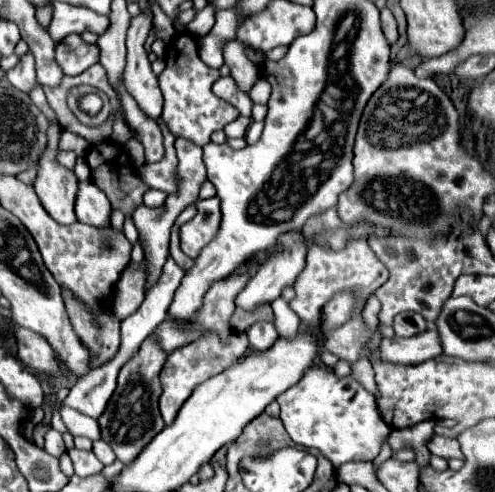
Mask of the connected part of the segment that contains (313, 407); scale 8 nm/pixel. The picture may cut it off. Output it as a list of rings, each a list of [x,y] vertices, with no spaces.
[[[325,367],[309,369],[297,385],[293,385],[291,389],[287,389],[277,397],[277,403],[281,405],[281,421],[289,437],[297,445],[303,445],[307,449],[311,447],[319,449],[335,467],[347,461],[373,461],[379,455],[383,441],[391,433],[387,423],[383,423],[383,419],[379,417],[379,411],[375,407],[375,397],[353,377],[337,377],[333,369],[325,369]]]

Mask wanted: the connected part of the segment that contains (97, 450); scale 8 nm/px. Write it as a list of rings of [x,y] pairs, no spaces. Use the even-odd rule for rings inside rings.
[[[93,441],[93,449],[91,449],[97,459],[103,463],[103,465],[109,465],[115,461],[115,453],[111,451],[111,447],[105,443],[105,441]]]

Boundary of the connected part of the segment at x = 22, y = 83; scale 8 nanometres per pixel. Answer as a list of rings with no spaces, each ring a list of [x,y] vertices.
[[[27,51],[25,55],[19,57],[19,65],[15,69],[7,71],[7,79],[19,91],[27,93],[29,89],[33,89],[33,85],[37,81],[35,81],[35,63],[33,63],[33,53],[31,51]]]

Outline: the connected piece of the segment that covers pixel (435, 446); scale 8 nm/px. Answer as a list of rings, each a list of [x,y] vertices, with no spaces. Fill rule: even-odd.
[[[437,435],[429,441],[429,451],[437,457],[443,457],[443,459],[453,459],[453,457],[463,457],[463,451],[461,451],[461,445],[457,439],[453,437],[443,437],[443,435]]]

